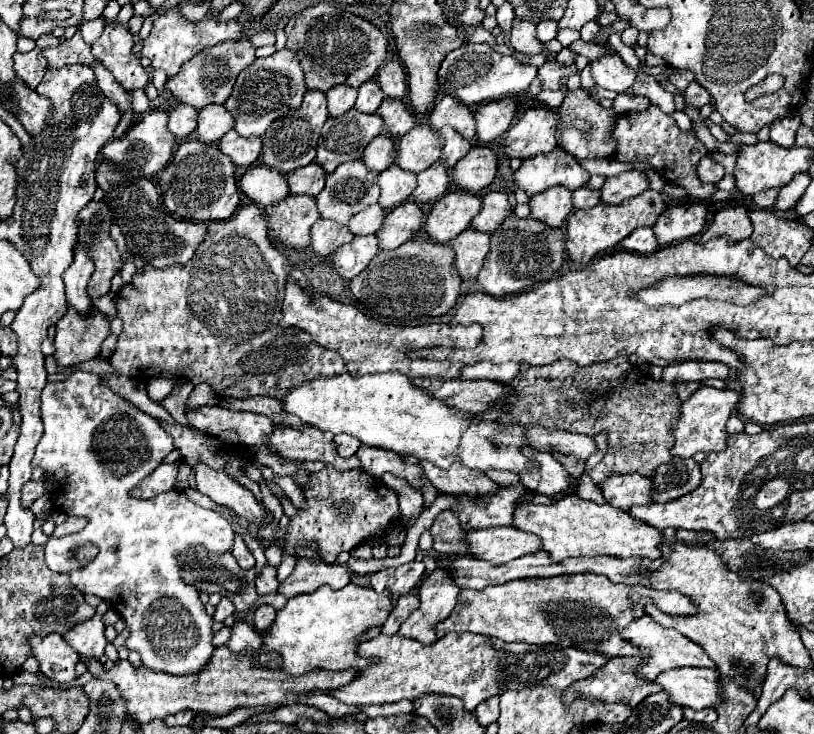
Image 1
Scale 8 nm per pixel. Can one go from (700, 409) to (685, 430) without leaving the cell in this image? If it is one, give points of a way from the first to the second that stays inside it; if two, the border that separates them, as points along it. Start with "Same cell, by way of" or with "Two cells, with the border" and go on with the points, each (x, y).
Same cell, by way of (689, 418)

